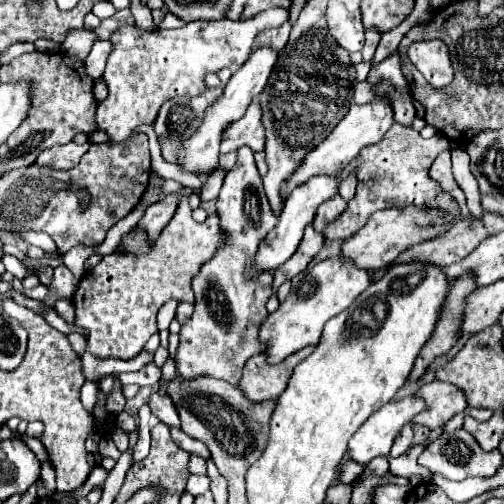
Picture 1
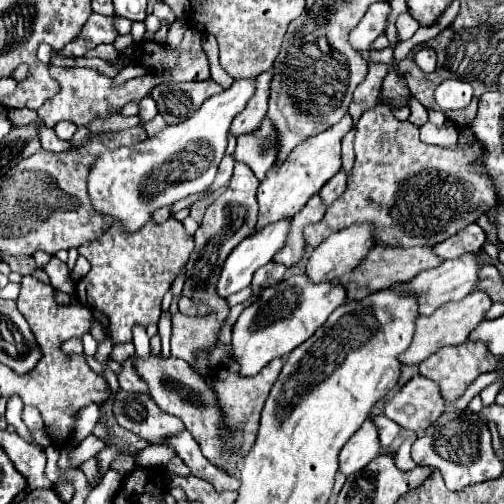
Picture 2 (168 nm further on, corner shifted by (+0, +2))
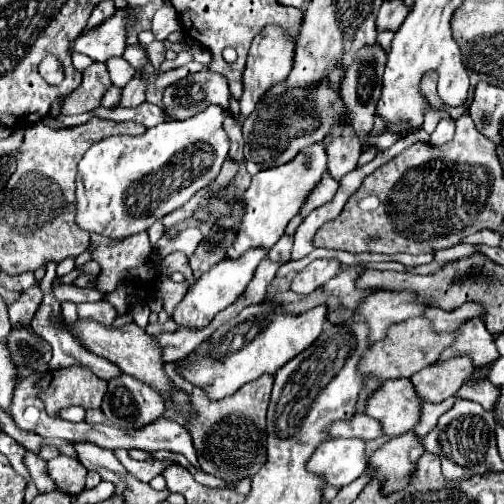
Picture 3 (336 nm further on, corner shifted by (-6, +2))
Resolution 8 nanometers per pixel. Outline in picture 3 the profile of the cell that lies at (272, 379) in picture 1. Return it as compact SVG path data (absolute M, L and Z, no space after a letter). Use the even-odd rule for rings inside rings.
M264 373L252 383L246 383L238 393L224 397L222 401L210 401L202 389L192 389L192 405L198 411L198 419L188 425L190 435L194 439L194 447L198 451L198 461L202 471L220 477L224 481L238 481L244 477L252 477L266 461L266 407L270 401L270 391L272 391L272 381L274 375Z

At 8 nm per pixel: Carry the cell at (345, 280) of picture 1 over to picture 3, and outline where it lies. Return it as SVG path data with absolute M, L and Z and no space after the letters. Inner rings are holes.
M250 305L230 323L222 325L208 341L198 345L190 357L188 369L184 369L184 377L190 379L196 387L204 387L210 399L222 399L226 395L236 393L244 383L258 379L262 373L276 373L286 361L302 353L312 341L322 333L326 323L326 305L318 305L306 313L294 317L294 313L278 313L274 305ZM240 333L244 337L244 345L238 351L228 351L232 337Z

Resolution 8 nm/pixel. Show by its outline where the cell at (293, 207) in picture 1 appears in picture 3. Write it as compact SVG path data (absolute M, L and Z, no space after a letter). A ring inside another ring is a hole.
M248 249L238 259L224 259L218 265L214 265L208 273L204 273L194 283L190 293L178 303L178 307L174 311L174 321L180 327L204 327L204 325L208 325L218 311L226 309L230 303L236 301L238 295L244 293L246 285L252 281L254 273L256 273L256 267L260 265L262 259L266 259L266 255L268 255L268 249Z

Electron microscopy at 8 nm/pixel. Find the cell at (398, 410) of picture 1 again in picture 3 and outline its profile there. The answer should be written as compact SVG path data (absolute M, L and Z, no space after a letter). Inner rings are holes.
M362 439L324 441L308 461L312 473L324 475L326 483L336 487L352 483L366 471L366 467L366 443Z

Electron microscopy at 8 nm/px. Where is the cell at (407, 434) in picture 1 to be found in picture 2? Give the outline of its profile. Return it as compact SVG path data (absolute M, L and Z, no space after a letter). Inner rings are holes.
M370 413L370 417L372 417L372 423L378 427L380 445L386 449L394 441L394 437L400 433L400 427L394 425L392 421L388 421L382 413Z

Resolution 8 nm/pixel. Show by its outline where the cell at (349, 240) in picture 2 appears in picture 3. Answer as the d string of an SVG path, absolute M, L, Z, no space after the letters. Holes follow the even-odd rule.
M336 257L316 259L294 277L290 289L296 293L312 293L314 289L324 285L326 281L330 281L338 273L340 273L340 261Z

